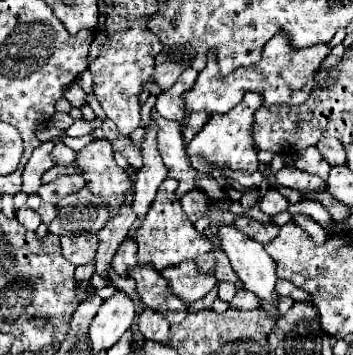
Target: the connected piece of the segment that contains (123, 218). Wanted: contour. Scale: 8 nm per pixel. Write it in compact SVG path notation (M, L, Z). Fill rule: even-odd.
M124 201L124 209L120 209L120 213L112 221L108 221L108 225L104 229L98 231L96 273L108 283L110 283L108 267L110 267L120 243L128 237L132 225L134 225L134 221L132 221L132 213L128 213L128 201Z

